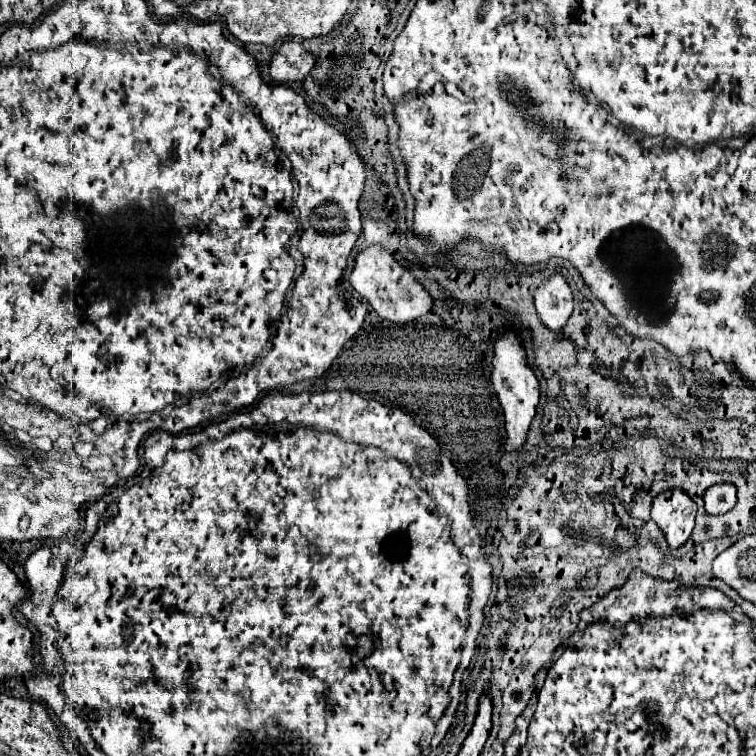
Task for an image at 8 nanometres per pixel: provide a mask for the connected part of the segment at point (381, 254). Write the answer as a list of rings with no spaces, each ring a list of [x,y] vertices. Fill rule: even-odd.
[[[367,247],[355,257],[355,267],[351,273],[351,287],[361,295],[363,301],[367,301],[375,313],[383,319],[395,321],[395,323],[407,323],[413,321],[427,311],[431,311],[433,299],[427,293],[427,289],[411,275],[407,267],[403,267],[391,251],[383,247]]]

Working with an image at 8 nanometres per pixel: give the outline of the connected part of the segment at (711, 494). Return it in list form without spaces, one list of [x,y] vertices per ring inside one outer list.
[[[717,483],[713,487],[709,487],[703,495],[705,499],[705,509],[709,515],[721,515],[733,509],[733,505],[737,503],[735,497],[737,489],[733,483]]]

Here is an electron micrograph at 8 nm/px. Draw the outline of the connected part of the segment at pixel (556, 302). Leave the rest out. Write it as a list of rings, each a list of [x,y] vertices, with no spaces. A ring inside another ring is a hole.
[[[553,275],[537,287],[535,309],[551,331],[559,331],[567,323],[573,311],[573,295],[563,275]]]

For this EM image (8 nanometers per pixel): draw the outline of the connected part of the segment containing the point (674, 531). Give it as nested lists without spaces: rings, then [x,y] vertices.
[[[669,489],[653,499],[651,519],[661,527],[671,549],[681,547],[695,525],[697,505],[683,489]]]

